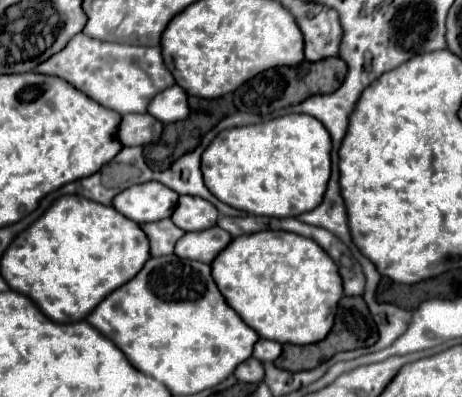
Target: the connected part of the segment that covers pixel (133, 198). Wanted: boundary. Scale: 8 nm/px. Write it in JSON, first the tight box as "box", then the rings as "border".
{"box":[112,182,178,224],"border":[[[144,182],[122,190],[112,202],[112,206],[126,218],[144,224],[168,218],[176,206],[178,194],[160,182]]]}

